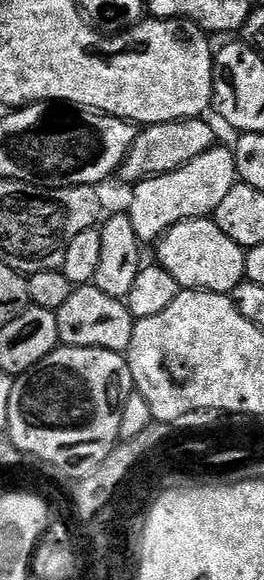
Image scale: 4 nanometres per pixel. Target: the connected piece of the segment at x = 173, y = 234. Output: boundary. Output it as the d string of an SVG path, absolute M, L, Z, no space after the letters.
M211 217L191 218L185 222L174 224L159 239L160 258L159 266L178 284L186 290L209 290L215 294L231 295L232 289L245 281L244 256L245 247L234 244L222 228Z

